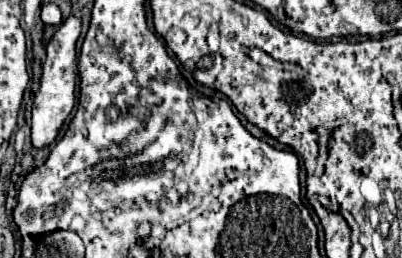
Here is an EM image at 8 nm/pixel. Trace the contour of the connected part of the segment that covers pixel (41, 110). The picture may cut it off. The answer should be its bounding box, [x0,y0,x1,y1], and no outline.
[32,18,82,148]

